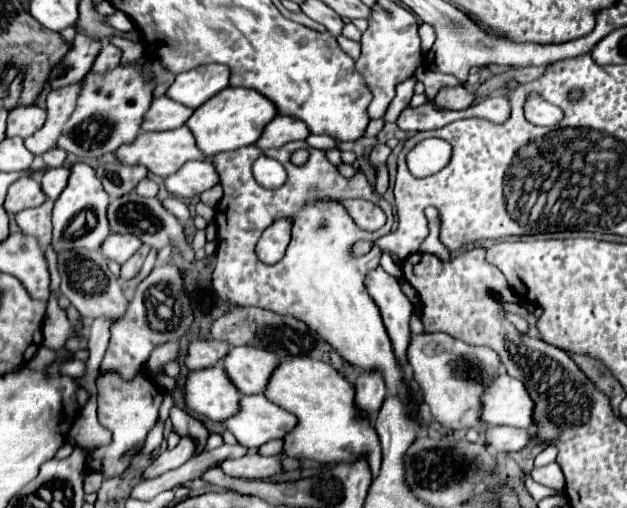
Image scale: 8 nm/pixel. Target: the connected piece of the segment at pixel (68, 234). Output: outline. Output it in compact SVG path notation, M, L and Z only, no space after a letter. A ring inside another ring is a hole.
M78 162L70 168L70 178L64 188L64 192L58 196L54 204L54 214L52 214L52 224L54 224L54 238L52 238L52 248L88 248L88 250L98 250L102 240L110 234L108 218L108 194L104 192L100 180L96 178L94 168L90 168L84 162Z

